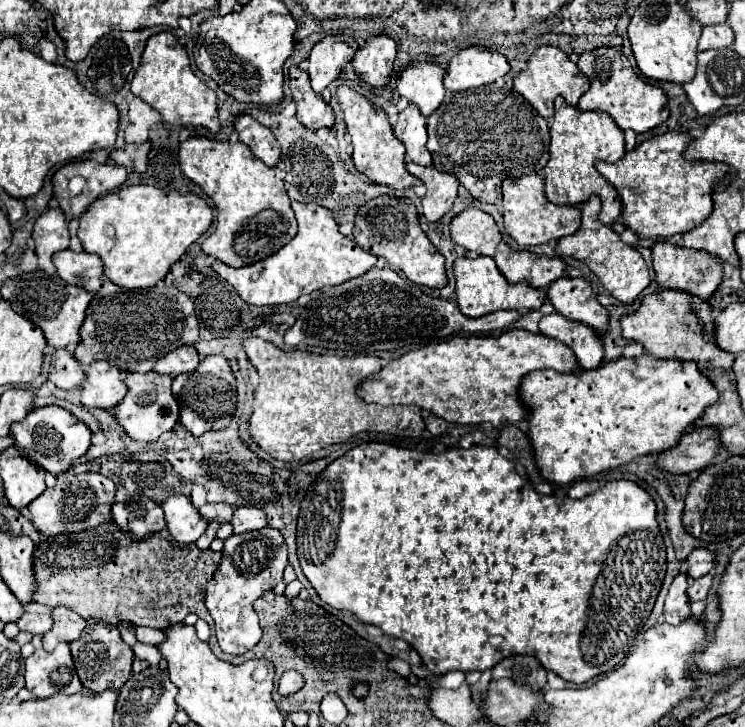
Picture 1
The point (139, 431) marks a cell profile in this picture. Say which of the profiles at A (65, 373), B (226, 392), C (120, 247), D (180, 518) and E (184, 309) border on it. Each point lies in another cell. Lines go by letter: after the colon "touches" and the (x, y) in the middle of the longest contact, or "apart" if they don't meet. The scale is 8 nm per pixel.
A: apart
B: touches (175, 399)
C: apart
D: apart
E: touches (140, 371)

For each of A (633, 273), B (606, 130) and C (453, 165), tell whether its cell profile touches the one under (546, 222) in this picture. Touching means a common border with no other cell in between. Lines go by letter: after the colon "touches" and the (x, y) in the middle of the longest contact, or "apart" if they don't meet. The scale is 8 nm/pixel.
A: touches (576, 229)
B: touches (552, 201)
C: touches (514, 177)

